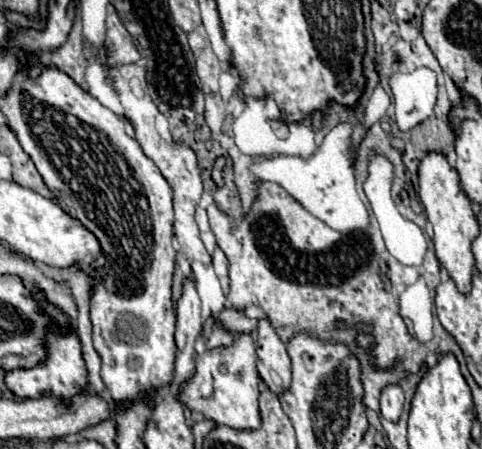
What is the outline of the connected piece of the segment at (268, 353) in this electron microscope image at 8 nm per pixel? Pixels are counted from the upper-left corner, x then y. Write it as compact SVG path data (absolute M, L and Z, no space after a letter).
M268 318L260 320L256 330L258 336L258 372L264 384L270 388L272 394L282 396L290 388L292 372L290 372L290 356L286 352L286 344L278 338L276 330L272 328Z

